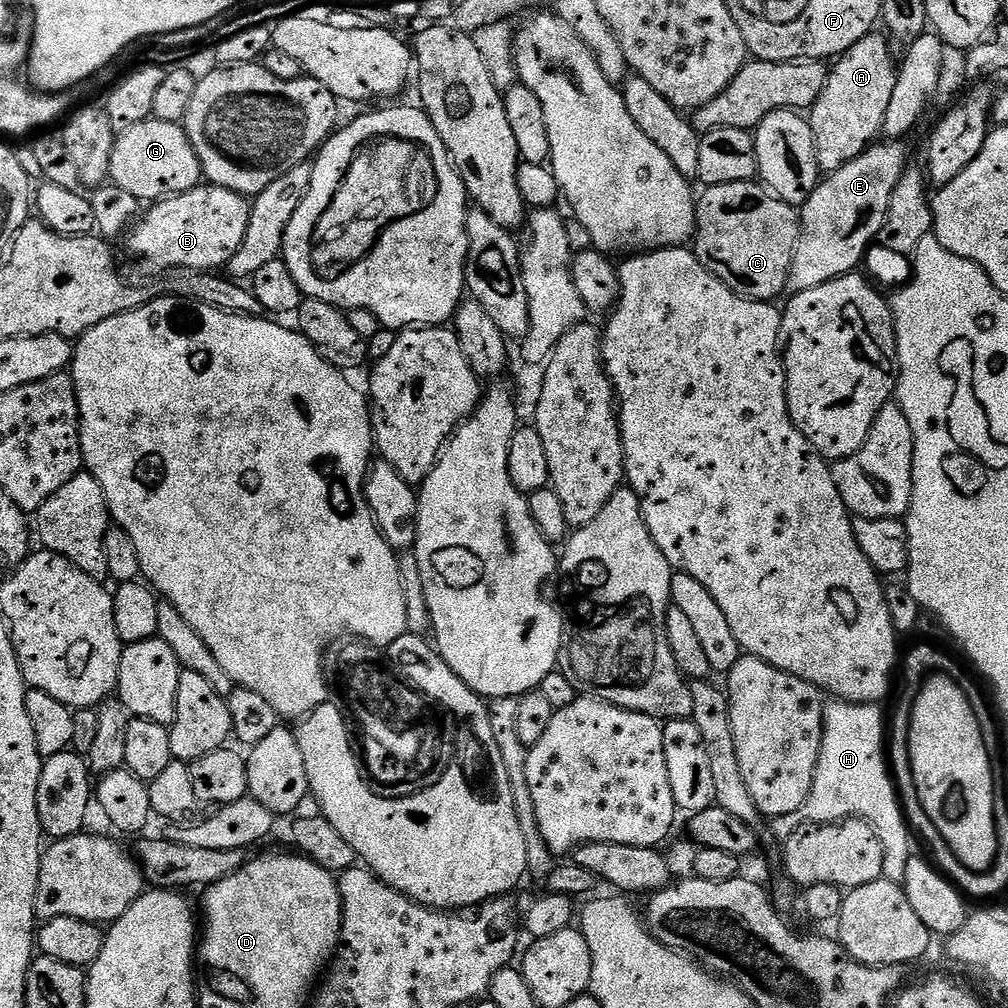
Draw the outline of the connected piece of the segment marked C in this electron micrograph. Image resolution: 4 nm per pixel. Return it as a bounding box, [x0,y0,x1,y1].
[694,180,800,302]

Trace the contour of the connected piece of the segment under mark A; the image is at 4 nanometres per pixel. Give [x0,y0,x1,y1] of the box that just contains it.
[810,32,898,173]

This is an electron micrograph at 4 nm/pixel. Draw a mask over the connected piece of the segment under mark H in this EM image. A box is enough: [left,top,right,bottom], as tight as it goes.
[771,698,914,884]

